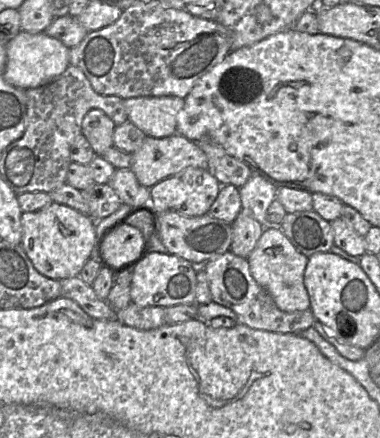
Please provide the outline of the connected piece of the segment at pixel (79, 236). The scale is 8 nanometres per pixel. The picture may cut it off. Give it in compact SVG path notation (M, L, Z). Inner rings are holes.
M51 202L35 212L21 216L22 239L20 245L34 268L45 277L63 280L79 276L84 264L92 257L95 246L95 220L90 216L59 203Z

